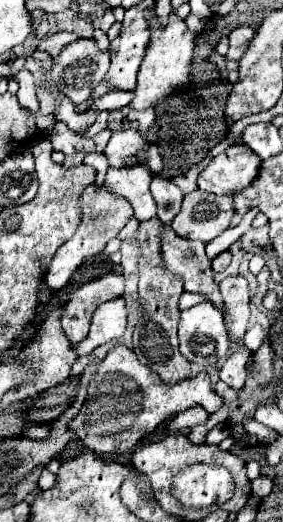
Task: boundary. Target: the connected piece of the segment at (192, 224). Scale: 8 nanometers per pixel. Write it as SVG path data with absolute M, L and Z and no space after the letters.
M196 189L184 197L182 211L174 217L172 229L184 239L210 243L230 227L234 213L234 195L210 195Z

